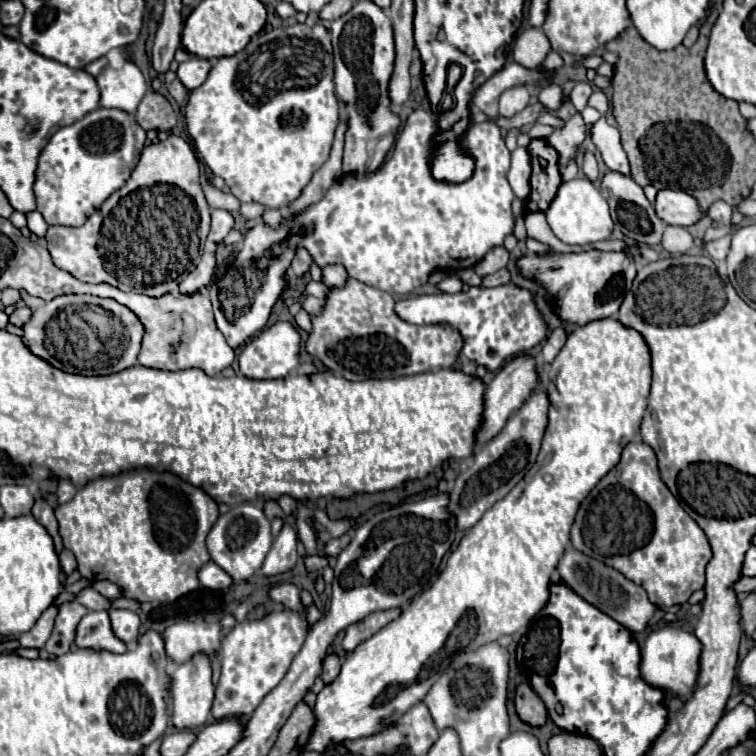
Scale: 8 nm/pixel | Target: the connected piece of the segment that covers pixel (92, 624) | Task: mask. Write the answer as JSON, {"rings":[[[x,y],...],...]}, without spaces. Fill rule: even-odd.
{"rings":[[[89,611],[75,631],[75,645],[89,649],[107,649],[113,653],[127,651],[127,645],[119,641],[111,629],[107,611]]]}

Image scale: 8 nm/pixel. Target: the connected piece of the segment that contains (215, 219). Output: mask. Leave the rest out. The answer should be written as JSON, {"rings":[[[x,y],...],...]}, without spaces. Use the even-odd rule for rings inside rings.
{"rings":[[[213,209],[211,211],[211,231],[207,237],[207,243],[219,243],[235,225],[235,219],[229,211]]]}

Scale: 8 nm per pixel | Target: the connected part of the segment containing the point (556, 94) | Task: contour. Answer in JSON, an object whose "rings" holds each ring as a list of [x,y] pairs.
{"rings":[[[549,83],[549,85],[545,85],[543,89],[541,89],[541,93],[539,93],[539,101],[553,113],[555,109],[559,109],[559,105],[563,103],[563,95],[561,95],[561,87],[557,87],[557,85],[553,85],[553,83]]]}

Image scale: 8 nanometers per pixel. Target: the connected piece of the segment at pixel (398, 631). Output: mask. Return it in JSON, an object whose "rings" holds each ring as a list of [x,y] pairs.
{"rings":[[[609,317],[597,319],[569,333],[565,347],[549,365],[547,375],[549,425],[539,459],[509,495],[495,503],[483,519],[463,535],[437,581],[415,597],[411,605],[401,611],[399,619],[345,655],[341,673],[317,695],[313,707],[315,727],[307,741],[307,751],[325,753],[329,745],[341,745],[387,729],[403,711],[423,701],[455,655],[475,651],[483,643],[497,641],[503,635],[513,635],[547,605],[551,577],[569,545],[569,529],[581,501],[619,463],[623,447],[635,439],[641,427],[651,387],[651,353],[639,331]]]}

